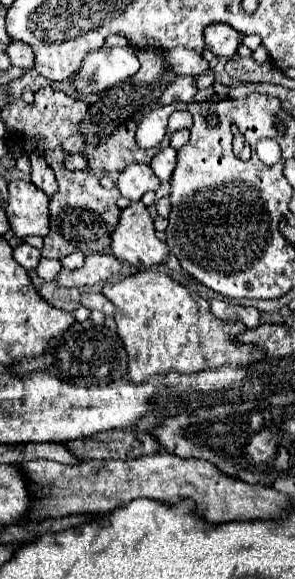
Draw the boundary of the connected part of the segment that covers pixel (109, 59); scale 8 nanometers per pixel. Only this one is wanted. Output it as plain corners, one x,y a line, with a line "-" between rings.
99,48
77,70
71,84
77,94
93,94
111,88
125,78
131,78
139,70
139,60
129,48

